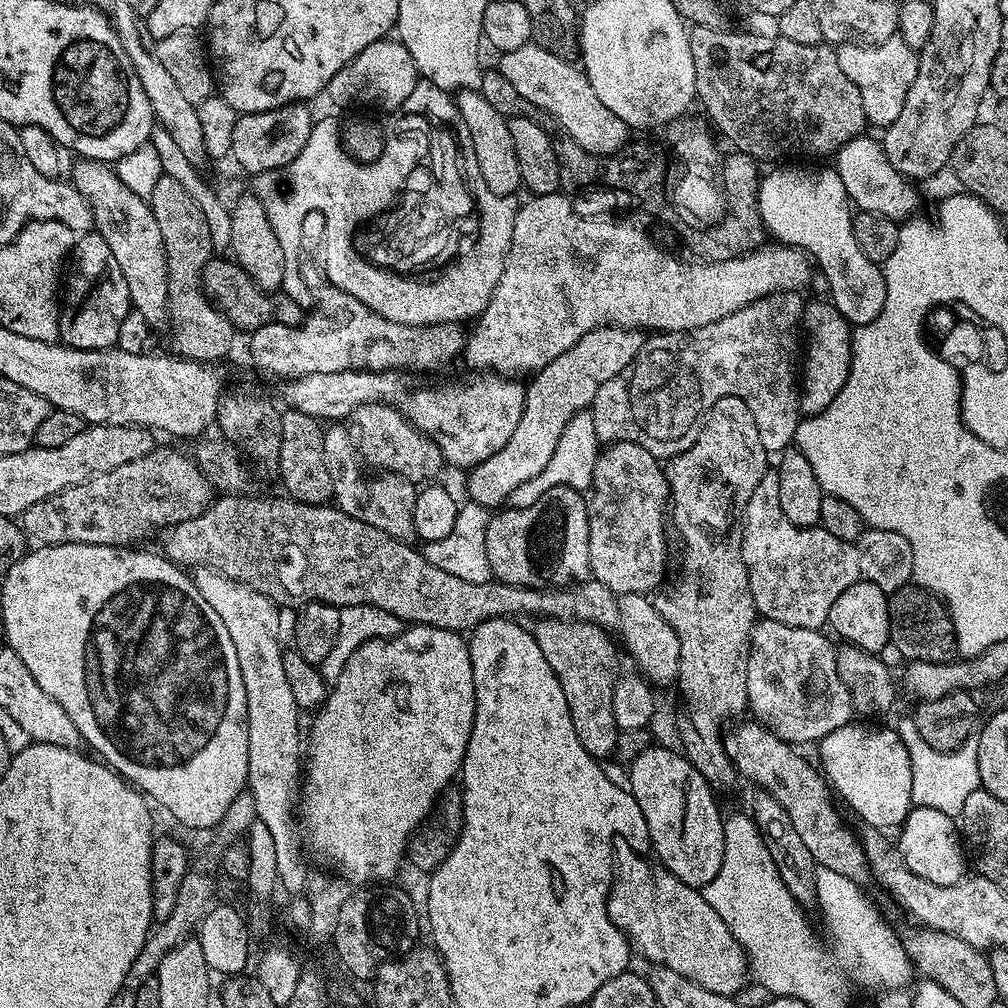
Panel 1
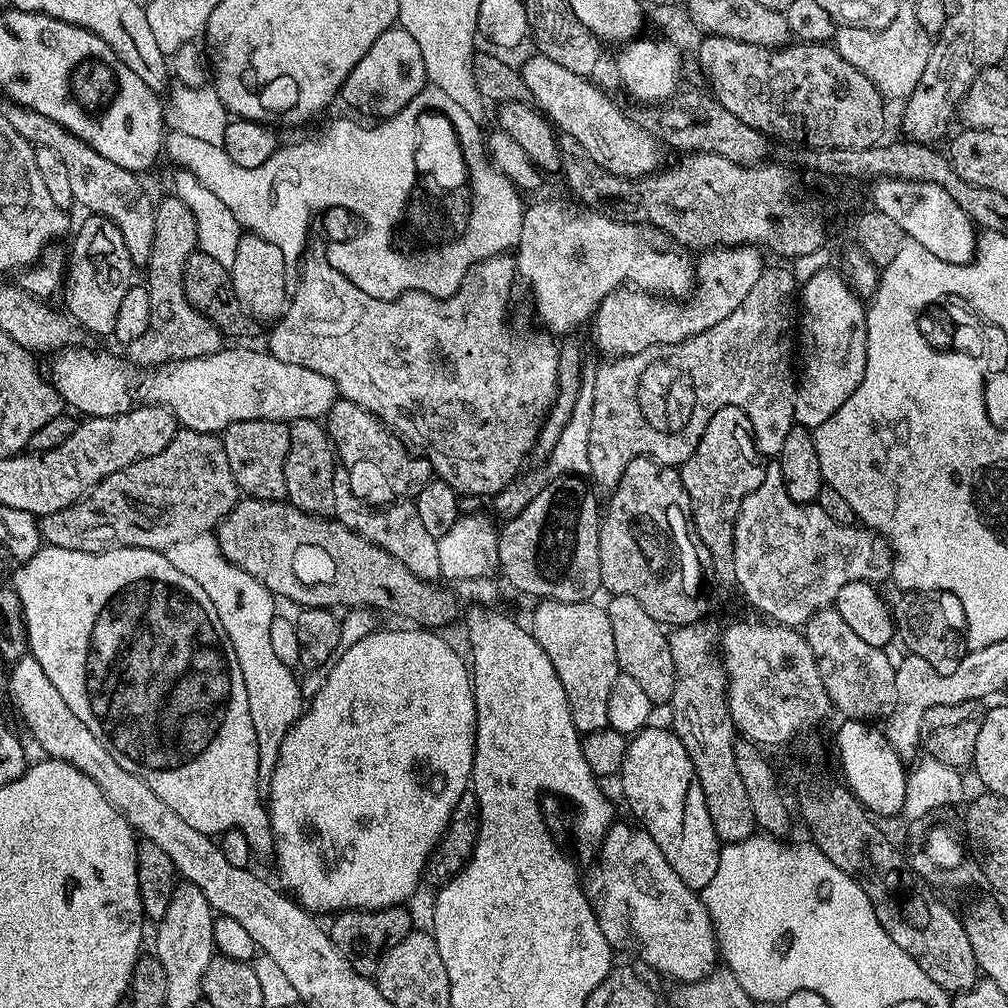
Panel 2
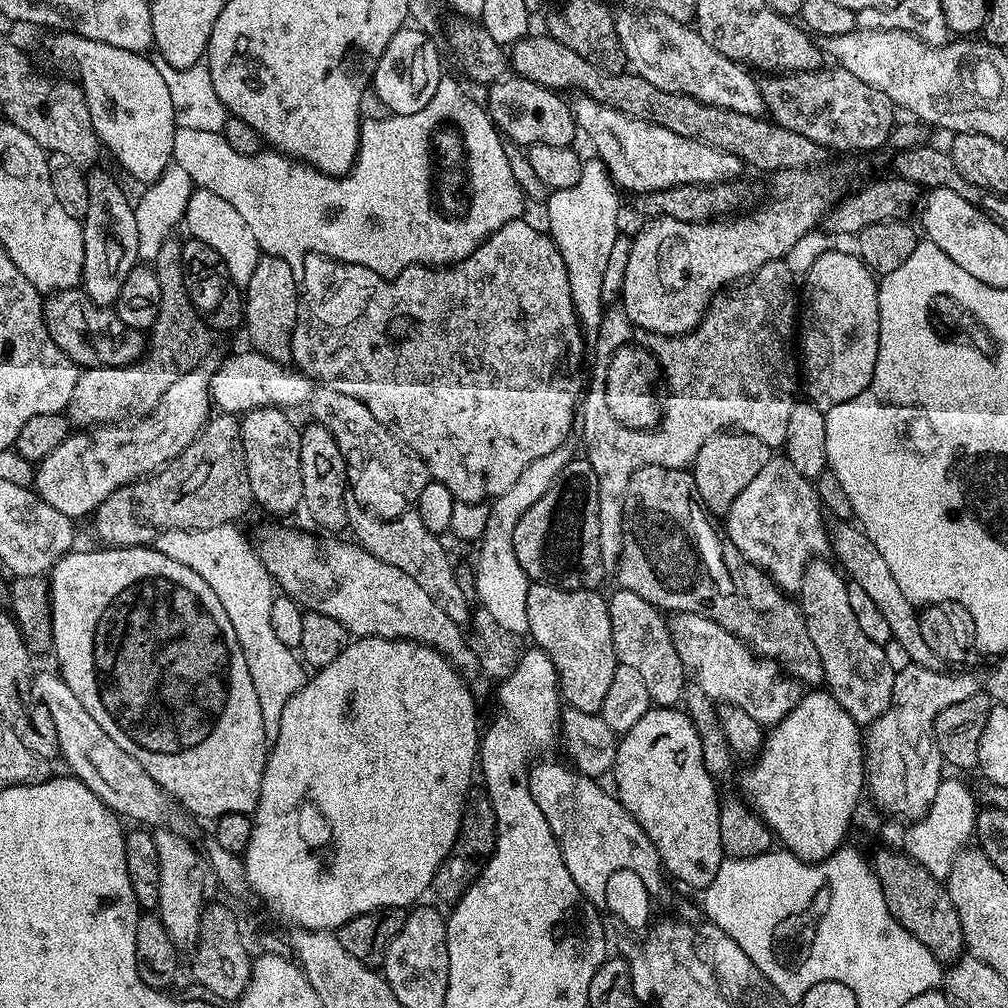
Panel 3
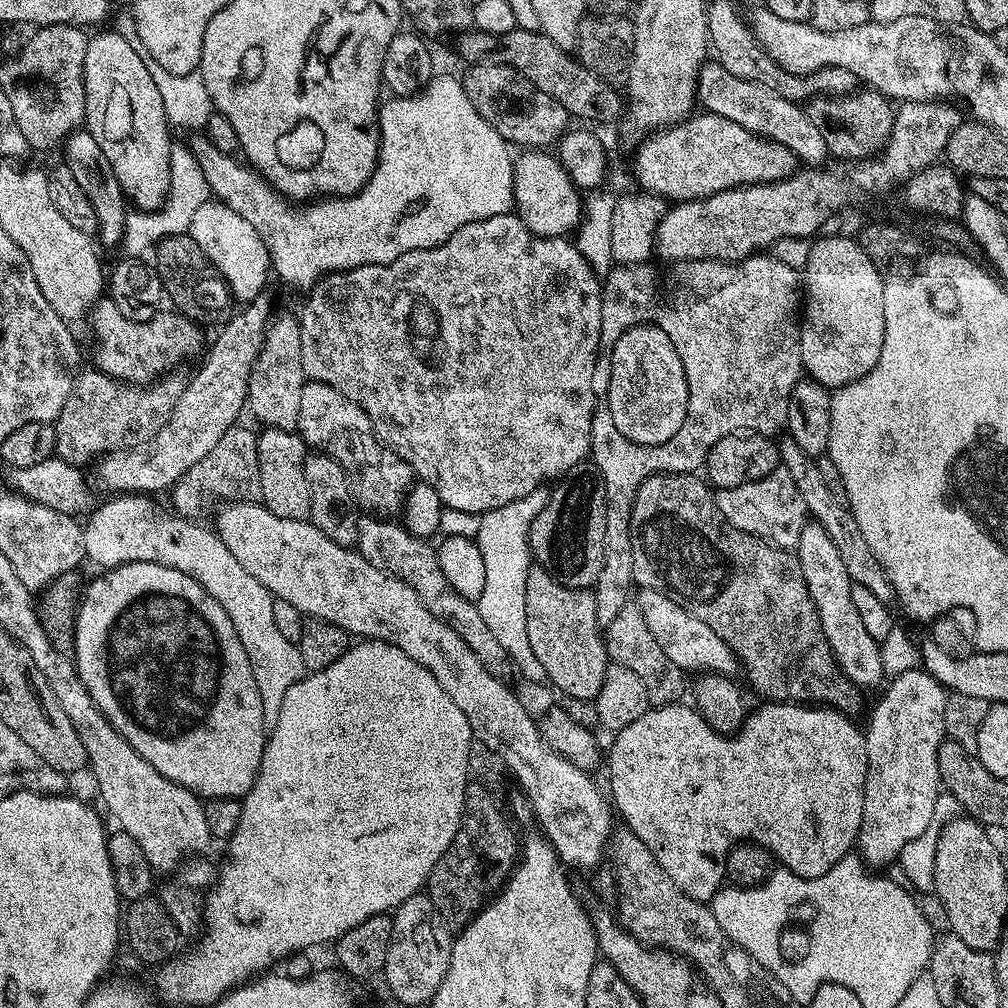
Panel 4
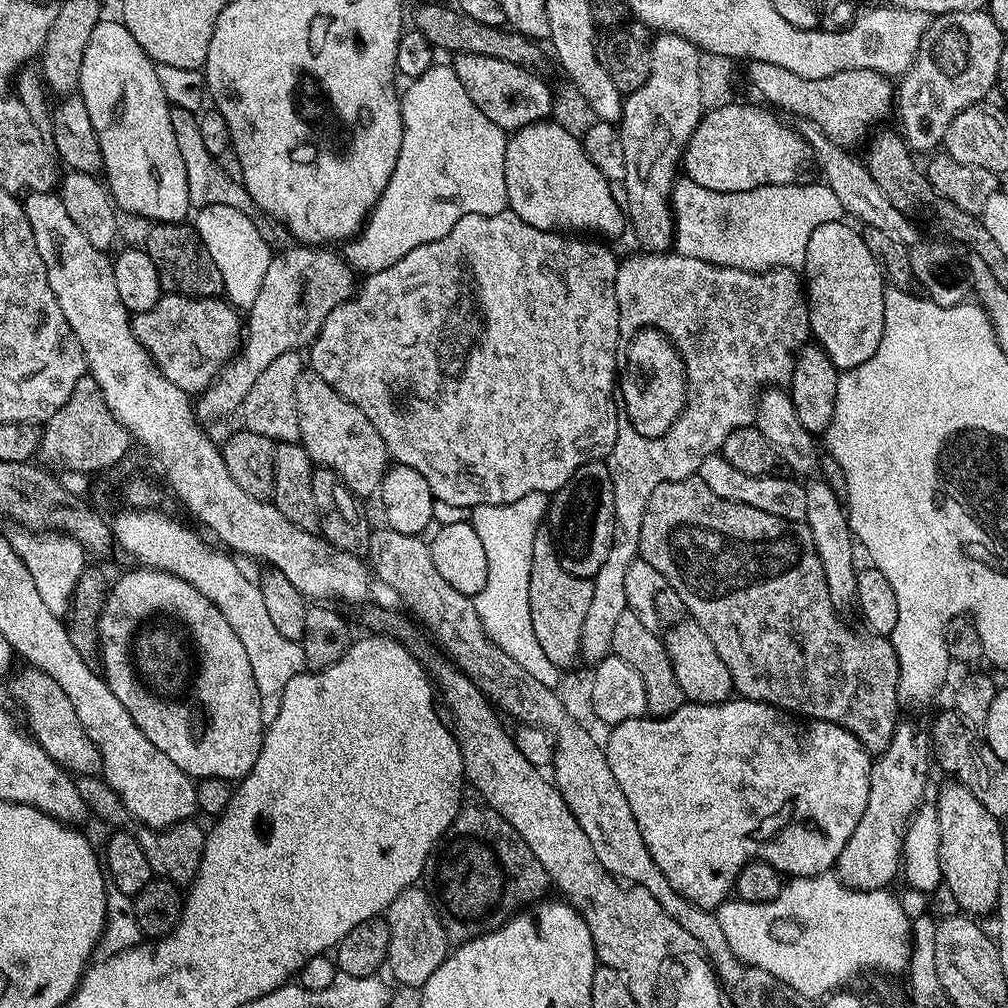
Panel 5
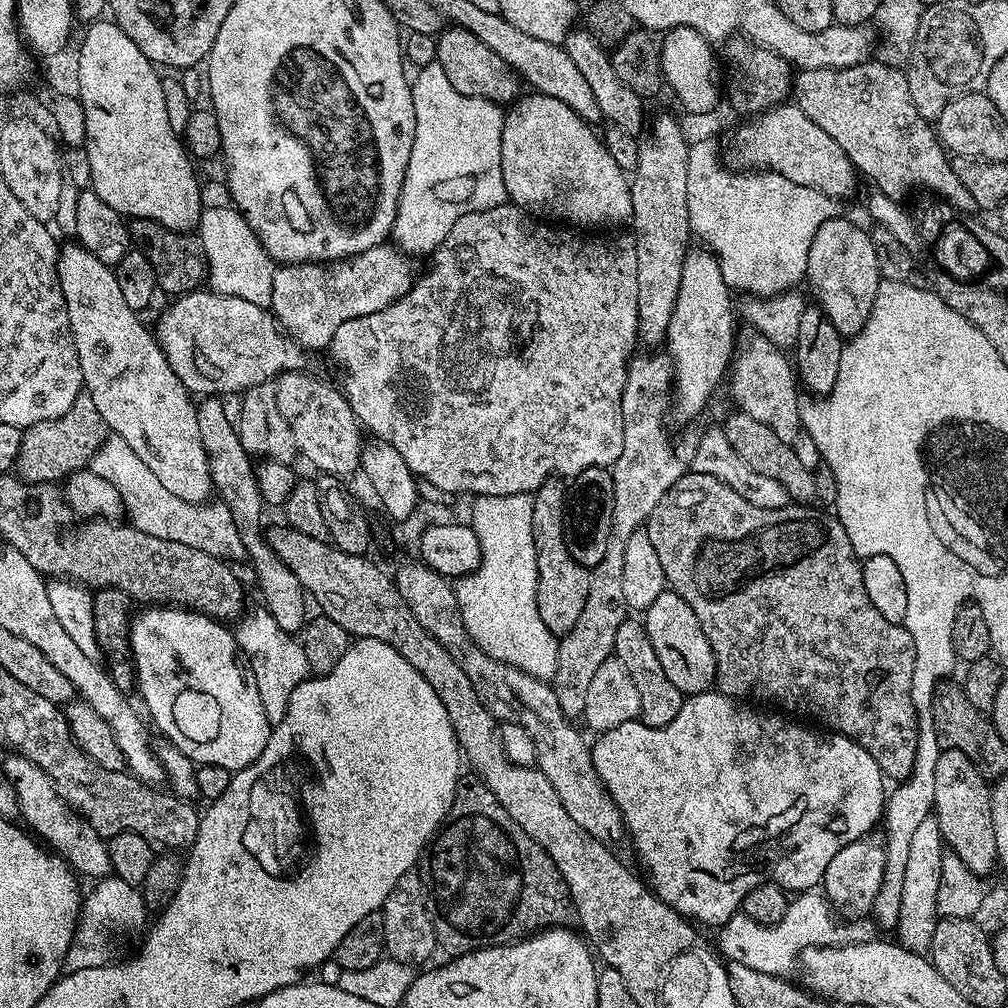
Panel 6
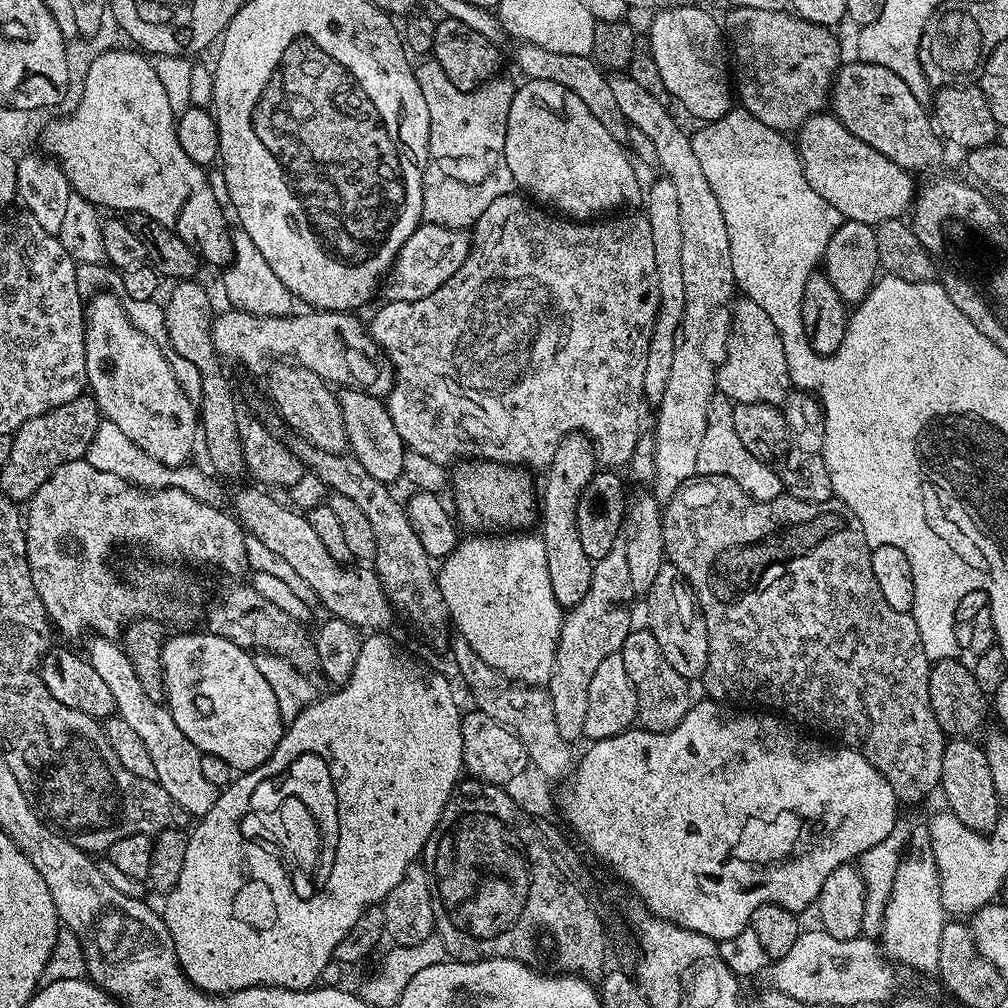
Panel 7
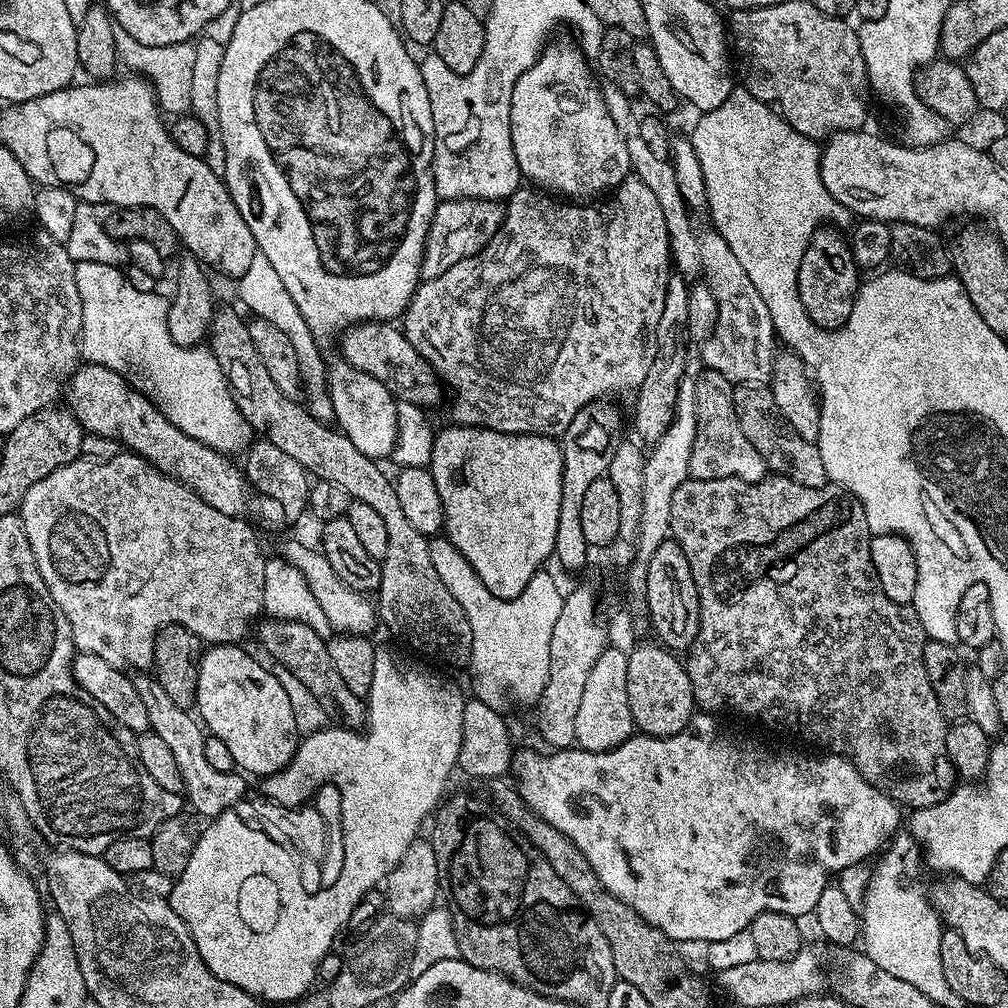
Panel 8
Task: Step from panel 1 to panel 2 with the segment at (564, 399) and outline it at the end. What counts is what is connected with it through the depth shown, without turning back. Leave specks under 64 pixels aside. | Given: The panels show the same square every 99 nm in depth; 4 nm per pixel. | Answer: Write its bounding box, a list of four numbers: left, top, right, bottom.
[590,244,766,358]

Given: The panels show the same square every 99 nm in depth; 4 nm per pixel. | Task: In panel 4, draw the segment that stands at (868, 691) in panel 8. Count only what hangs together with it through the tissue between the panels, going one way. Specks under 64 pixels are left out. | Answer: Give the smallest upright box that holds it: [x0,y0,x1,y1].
[630,474,861,714]

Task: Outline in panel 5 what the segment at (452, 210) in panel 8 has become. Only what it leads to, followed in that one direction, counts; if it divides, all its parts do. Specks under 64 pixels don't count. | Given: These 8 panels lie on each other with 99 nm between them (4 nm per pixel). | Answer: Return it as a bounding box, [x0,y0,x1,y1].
[194,246,358,421]

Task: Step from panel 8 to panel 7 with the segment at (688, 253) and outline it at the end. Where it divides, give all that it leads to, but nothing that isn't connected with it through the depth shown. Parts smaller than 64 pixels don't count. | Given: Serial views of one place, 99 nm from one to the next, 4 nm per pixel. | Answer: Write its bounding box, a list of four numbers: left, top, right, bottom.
[516,43,790,405]

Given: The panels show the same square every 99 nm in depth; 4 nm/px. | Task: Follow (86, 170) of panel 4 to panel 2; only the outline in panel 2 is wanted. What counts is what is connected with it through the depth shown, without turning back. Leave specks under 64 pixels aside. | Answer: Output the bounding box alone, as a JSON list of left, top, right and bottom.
[62,215,134,337]

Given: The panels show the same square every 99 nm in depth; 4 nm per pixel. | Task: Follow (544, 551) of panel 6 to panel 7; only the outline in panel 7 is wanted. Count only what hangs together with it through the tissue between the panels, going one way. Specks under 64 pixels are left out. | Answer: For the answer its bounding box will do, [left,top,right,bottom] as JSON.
[538,433,598,610]

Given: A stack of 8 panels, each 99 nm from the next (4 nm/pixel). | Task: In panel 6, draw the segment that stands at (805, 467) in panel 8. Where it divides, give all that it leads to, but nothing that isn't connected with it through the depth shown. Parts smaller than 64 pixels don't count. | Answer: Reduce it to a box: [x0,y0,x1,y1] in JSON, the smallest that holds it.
[722,410,836,506]

